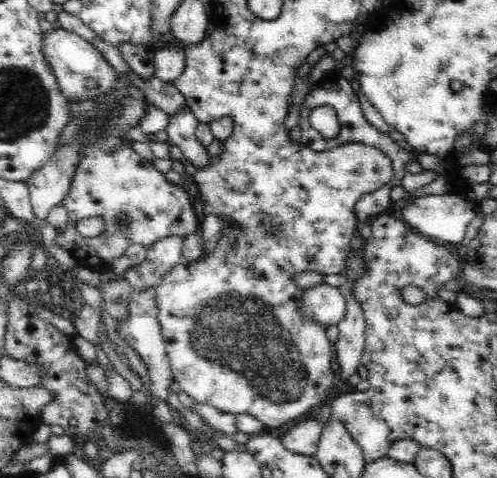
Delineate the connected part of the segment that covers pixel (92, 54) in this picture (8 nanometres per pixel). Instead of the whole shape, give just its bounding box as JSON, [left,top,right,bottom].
[42,27,120,102]

